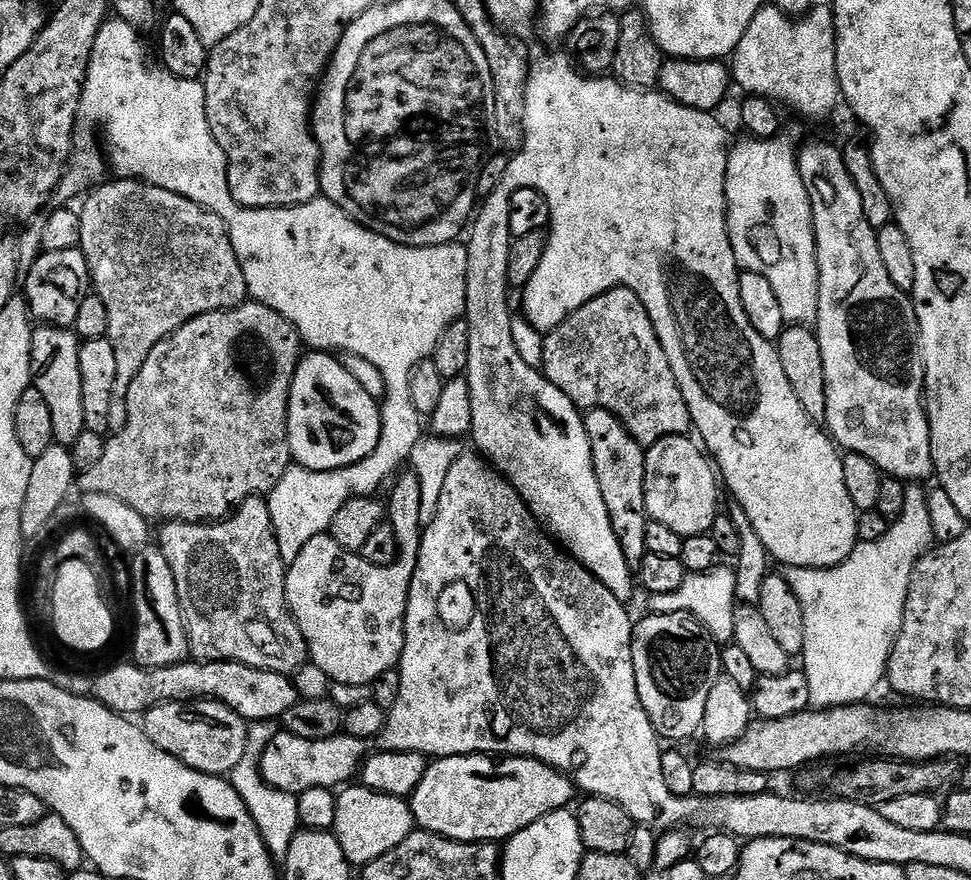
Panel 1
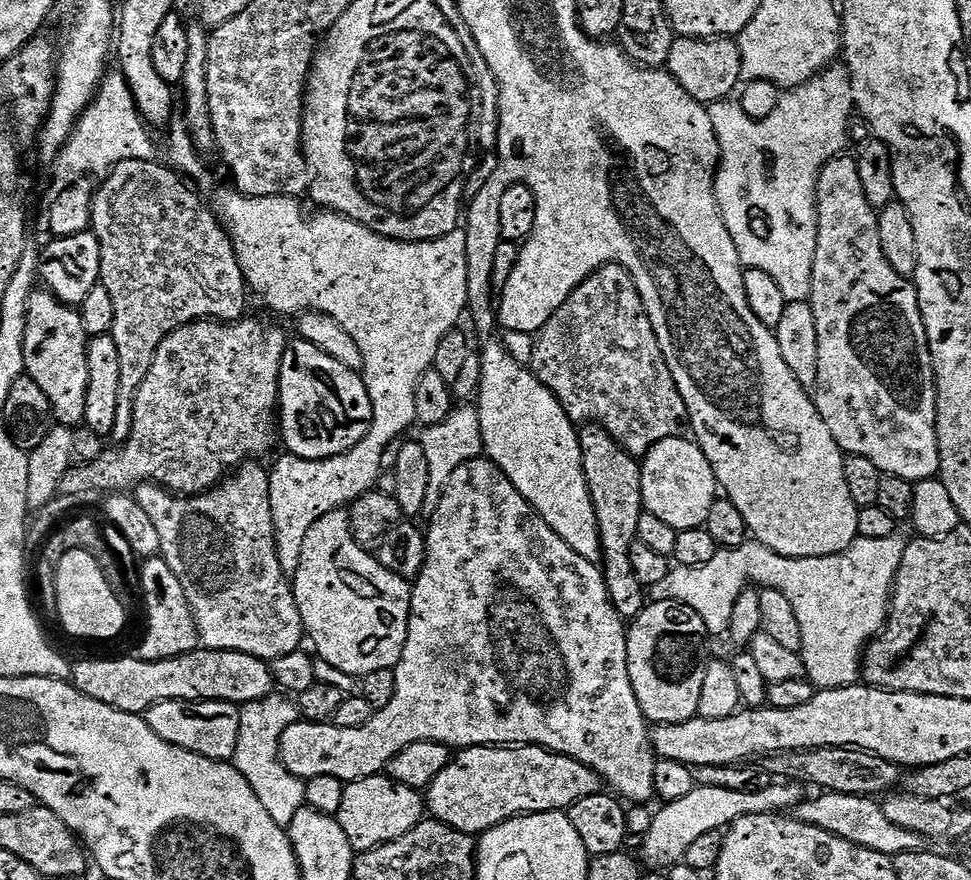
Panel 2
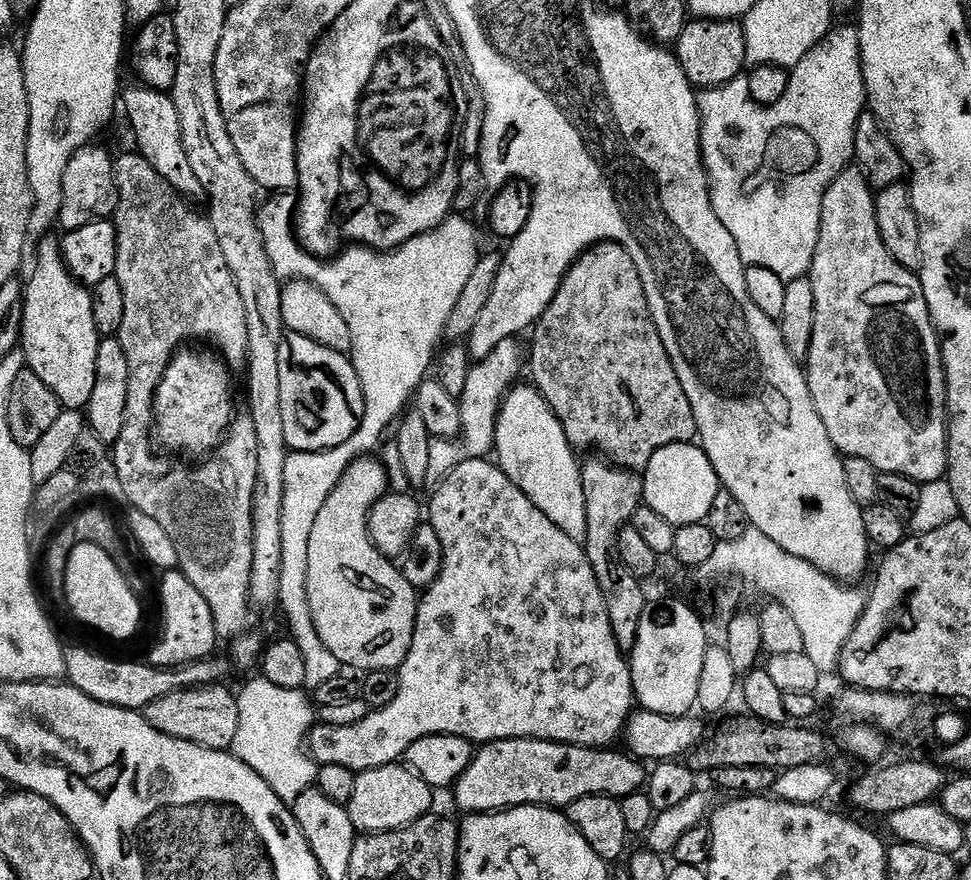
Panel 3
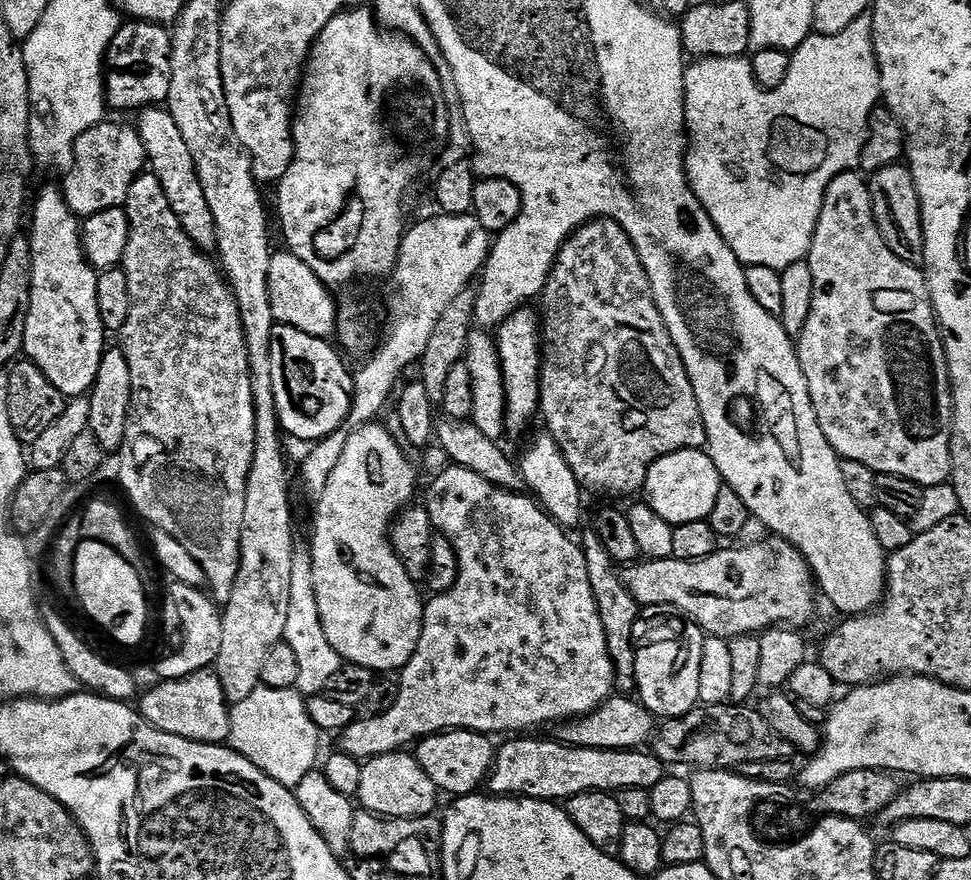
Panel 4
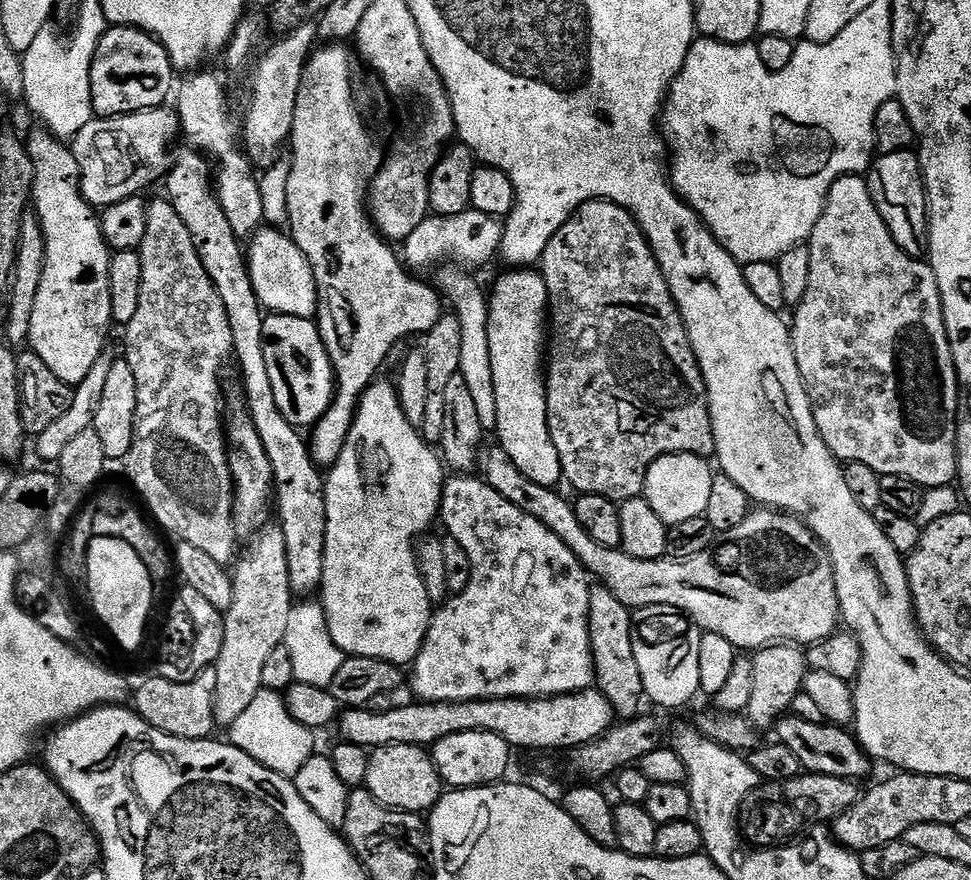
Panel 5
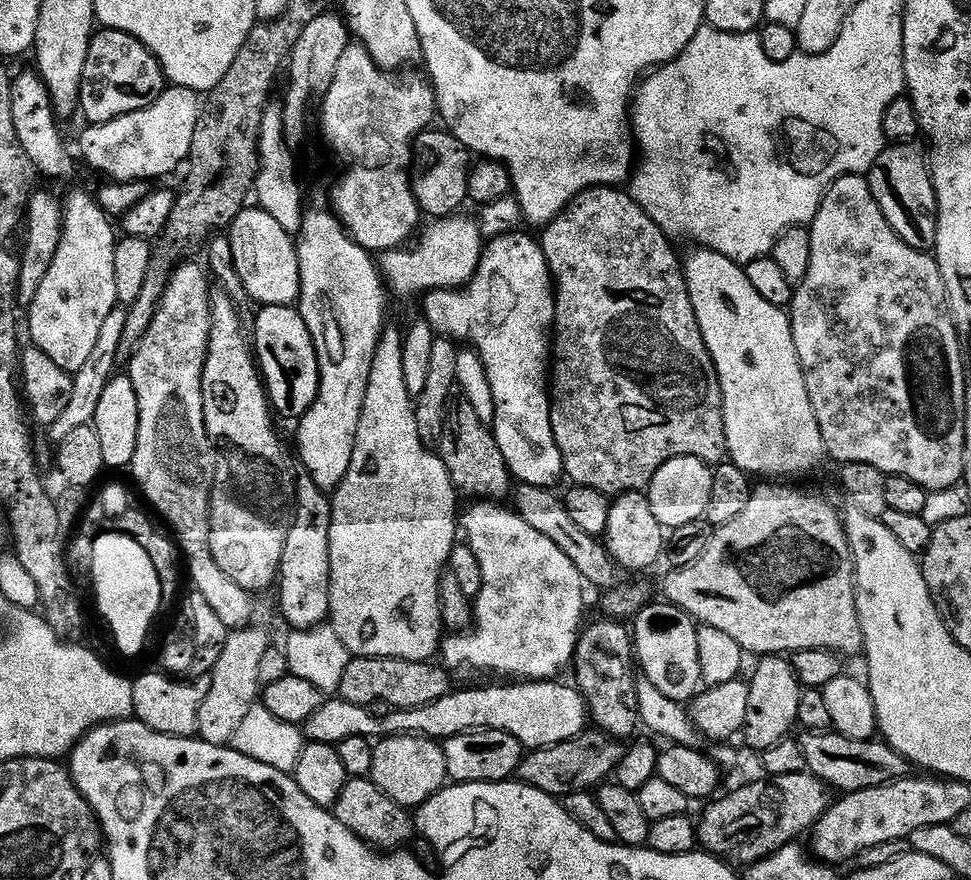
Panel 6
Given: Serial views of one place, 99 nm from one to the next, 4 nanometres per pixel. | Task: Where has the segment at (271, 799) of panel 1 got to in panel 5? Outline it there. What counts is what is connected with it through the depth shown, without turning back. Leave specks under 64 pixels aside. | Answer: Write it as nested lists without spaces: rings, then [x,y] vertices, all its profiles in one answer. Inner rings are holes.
[[[262,690],[250,707],[242,713],[238,722],[230,729],[230,742],[238,750],[242,750],[254,762],[266,766],[283,776],[294,778],[302,766],[314,755],[312,748],[313,729],[302,726],[290,718],[290,710],[286,710],[286,702],[279,692]]]

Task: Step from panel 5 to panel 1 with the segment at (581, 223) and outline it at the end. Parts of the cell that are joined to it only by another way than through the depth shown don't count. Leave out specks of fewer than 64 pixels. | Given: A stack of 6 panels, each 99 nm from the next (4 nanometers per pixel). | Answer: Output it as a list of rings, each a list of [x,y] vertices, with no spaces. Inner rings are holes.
[[[611,288],[603,292],[572,312],[553,332],[547,333],[542,371],[562,394],[576,403],[577,408],[605,408],[613,412],[639,444],[651,446],[667,436],[688,436],[693,431],[686,398],[682,398],[674,370],[670,370],[670,358],[666,358],[662,342],[658,342],[646,306],[629,288]]]

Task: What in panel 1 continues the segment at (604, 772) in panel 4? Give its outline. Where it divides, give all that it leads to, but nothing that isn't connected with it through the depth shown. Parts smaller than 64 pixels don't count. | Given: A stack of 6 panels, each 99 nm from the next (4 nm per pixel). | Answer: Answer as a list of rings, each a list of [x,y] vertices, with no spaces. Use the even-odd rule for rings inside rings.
[[[477,754],[474,756],[446,756],[433,759],[428,765],[428,769],[422,778],[422,782],[412,792],[410,803],[412,805],[412,816],[416,819],[417,825],[419,825],[423,831],[433,832],[434,834],[445,836],[451,840],[461,840],[462,842],[479,844],[481,842],[506,842],[514,834],[526,830],[526,826],[538,822],[538,818],[542,818],[551,812],[565,811],[565,809],[571,805],[568,803],[570,803],[572,799],[575,801],[577,796],[578,789],[576,785],[572,783],[572,779],[569,776],[565,776],[564,773],[556,768],[552,768],[548,764],[543,764],[540,760],[534,760],[530,756],[505,756],[503,758],[493,758],[488,754]]]

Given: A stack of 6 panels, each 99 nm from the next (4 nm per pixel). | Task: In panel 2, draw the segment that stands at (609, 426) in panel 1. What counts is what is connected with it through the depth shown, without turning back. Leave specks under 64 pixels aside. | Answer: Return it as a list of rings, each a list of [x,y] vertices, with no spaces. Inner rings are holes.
[[[596,424],[581,427],[579,433],[586,486],[598,518],[600,560],[606,590],[614,610],[618,610],[625,622],[631,622],[646,603],[646,590],[638,578],[634,578],[634,570],[630,566],[630,546],[637,540],[638,518],[646,510],[642,498],[641,461],[631,456],[606,429]]]

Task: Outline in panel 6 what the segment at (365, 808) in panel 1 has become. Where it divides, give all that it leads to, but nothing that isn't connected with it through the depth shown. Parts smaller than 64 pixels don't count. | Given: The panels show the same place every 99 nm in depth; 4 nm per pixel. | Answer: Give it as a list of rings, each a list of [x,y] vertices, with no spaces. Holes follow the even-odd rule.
[[[389,736],[381,739],[375,745],[375,749],[374,766],[370,778],[391,800],[398,802],[403,808],[419,809],[421,804],[425,804],[435,792],[439,792],[449,783],[450,777],[444,749],[437,741],[429,740],[427,736]]]

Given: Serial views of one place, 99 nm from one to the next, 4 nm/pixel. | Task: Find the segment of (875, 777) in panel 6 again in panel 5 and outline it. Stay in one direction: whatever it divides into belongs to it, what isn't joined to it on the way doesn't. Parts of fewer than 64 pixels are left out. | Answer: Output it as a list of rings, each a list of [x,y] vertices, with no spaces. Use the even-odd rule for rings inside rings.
[[[791,714],[779,720],[774,729],[775,739],[786,746],[798,758],[801,769],[813,776],[833,776],[843,780],[863,781],[863,776],[874,767],[872,757],[864,753],[855,735],[847,727],[806,722]]]

